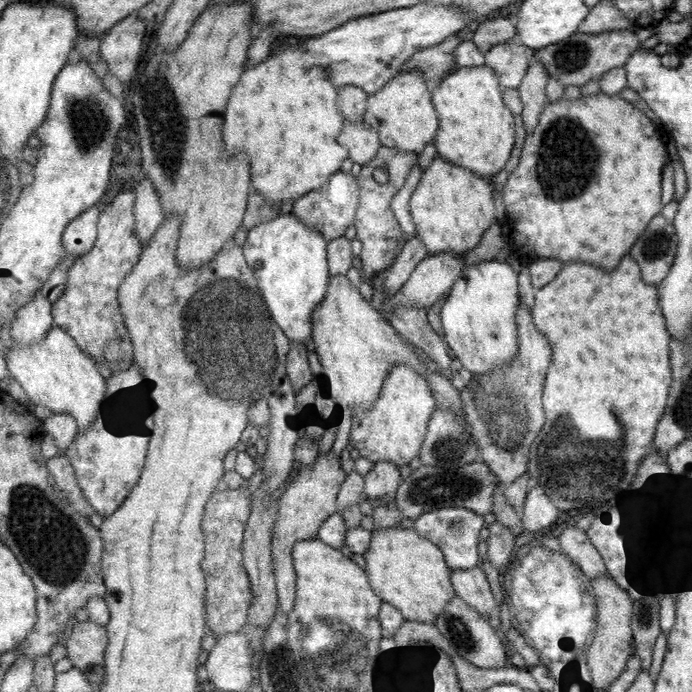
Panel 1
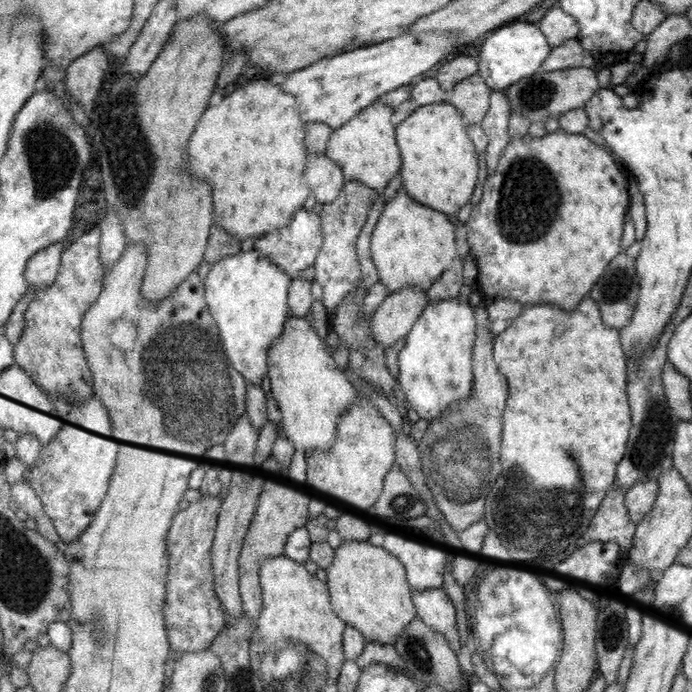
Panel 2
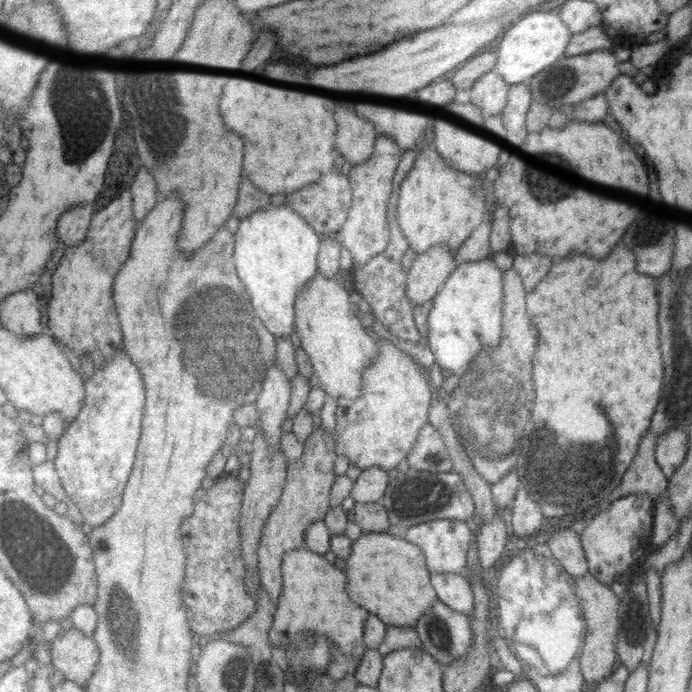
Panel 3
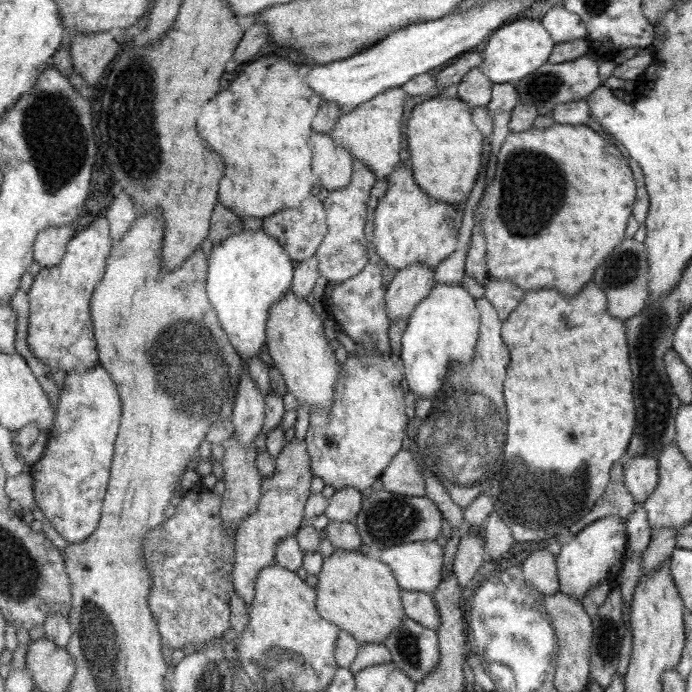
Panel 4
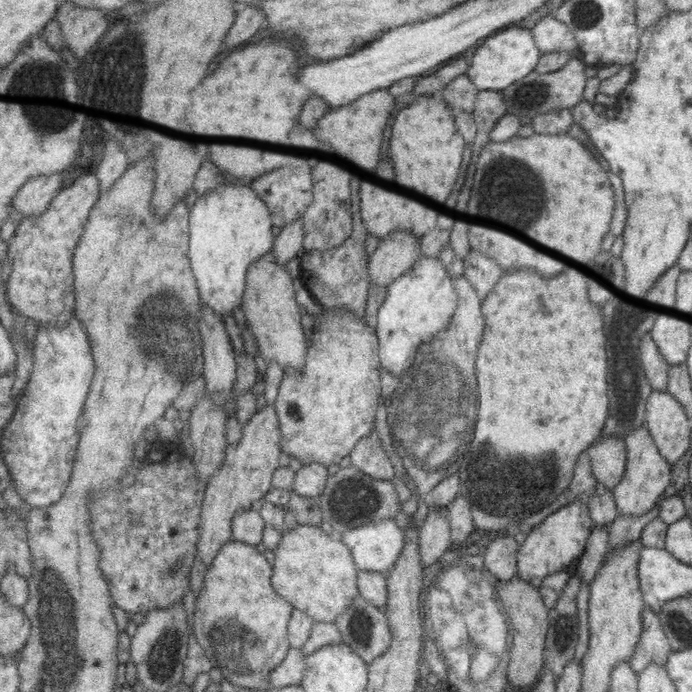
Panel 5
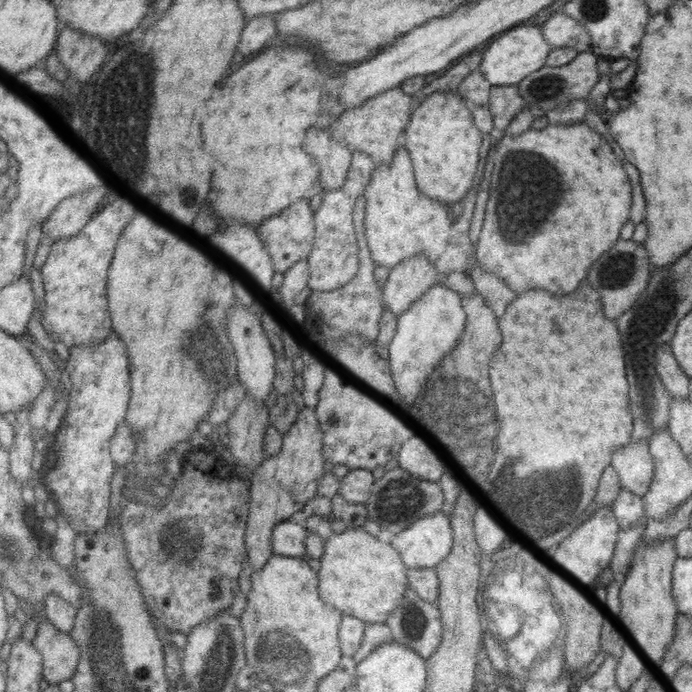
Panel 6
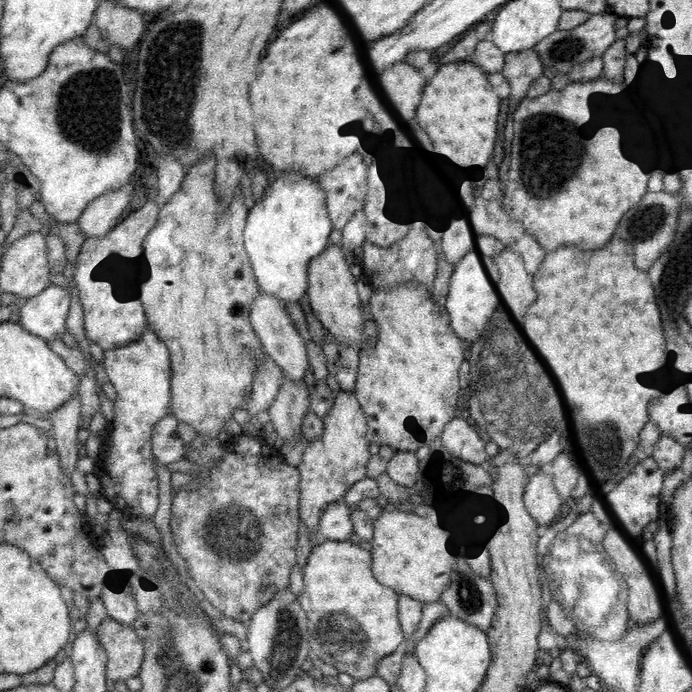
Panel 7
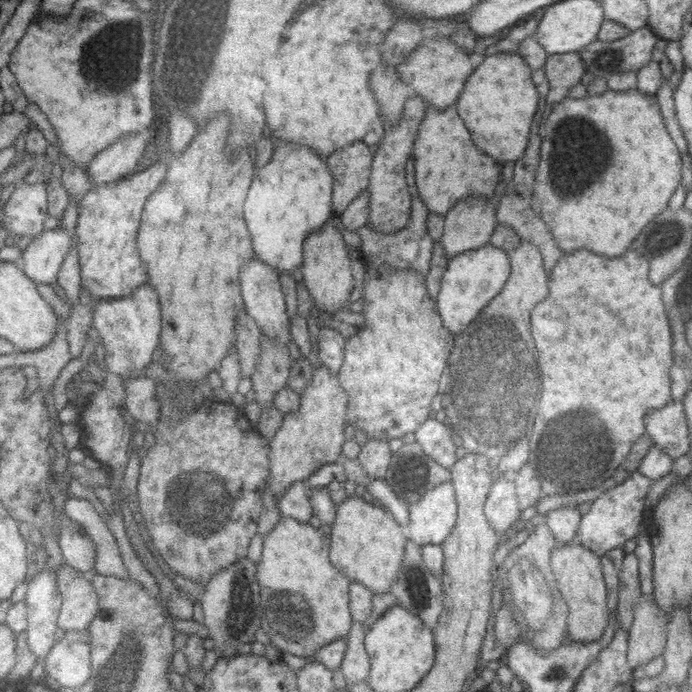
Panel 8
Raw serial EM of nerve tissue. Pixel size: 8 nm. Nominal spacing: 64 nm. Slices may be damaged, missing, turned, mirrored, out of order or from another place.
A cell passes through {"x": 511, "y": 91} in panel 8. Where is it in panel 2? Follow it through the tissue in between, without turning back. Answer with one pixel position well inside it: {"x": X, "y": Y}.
{"x": 440, "y": 169}

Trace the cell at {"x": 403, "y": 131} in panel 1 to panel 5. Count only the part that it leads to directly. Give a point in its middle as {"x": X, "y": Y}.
{"x": 355, "y": 132}

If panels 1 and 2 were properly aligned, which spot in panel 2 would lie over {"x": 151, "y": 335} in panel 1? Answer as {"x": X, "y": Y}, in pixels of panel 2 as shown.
{"x": 110, "y": 377}

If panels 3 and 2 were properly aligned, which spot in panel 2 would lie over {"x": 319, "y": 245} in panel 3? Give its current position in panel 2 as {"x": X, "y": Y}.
{"x": 290, "y": 281}

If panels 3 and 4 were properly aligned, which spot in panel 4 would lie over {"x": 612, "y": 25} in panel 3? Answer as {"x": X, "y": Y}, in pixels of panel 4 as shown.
{"x": 593, "y": 37}

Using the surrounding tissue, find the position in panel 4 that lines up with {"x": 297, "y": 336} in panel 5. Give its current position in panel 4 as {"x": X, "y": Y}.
{"x": 322, "y": 362}

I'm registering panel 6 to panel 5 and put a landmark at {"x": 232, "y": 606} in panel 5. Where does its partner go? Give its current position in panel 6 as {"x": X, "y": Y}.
{"x": 281, "y": 622}

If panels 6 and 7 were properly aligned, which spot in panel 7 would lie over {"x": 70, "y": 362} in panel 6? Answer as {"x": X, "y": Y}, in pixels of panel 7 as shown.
{"x": 107, "y": 367}

